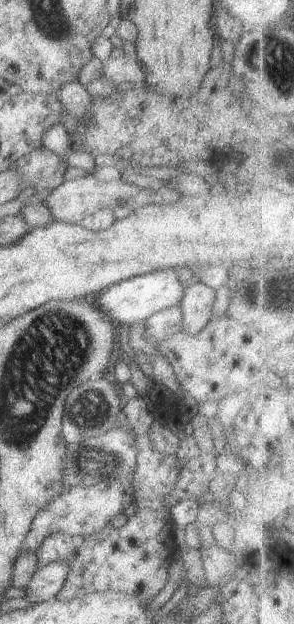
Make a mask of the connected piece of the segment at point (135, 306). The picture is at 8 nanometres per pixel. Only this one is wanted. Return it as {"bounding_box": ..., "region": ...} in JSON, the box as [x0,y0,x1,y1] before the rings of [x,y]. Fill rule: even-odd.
{"bounding_box":[96,271,184,326],"region":[[[156,271],[156,273],[140,275],[140,277],[134,277],[128,281],[122,280],[118,285],[106,287],[104,291],[100,291],[96,304],[104,311],[104,315],[117,326],[122,323],[126,323],[126,325],[142,324],[150,316],[176,307],[178,301],[182,299],[182,295],[184,295],[184,289],[182,289],[180,281],[176,279],[174,271]]]}

